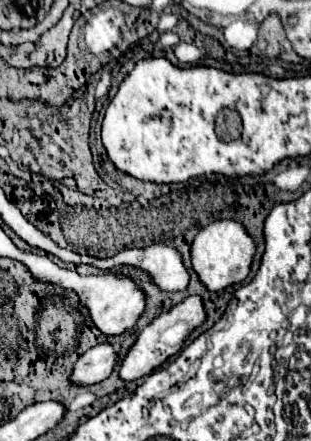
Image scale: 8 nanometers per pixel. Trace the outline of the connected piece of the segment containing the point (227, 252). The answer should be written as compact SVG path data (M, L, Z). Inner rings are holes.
M221 219L221 221L213 221L205 229L201 229L195 235L189 251L191 251L191 267L197 273L199 281L205 285L205 289L223 291L229 285L241 283L249 275L251 261L255 255L255 243L247 235L247 231L243 229L241 223L237 223L233 219Z

